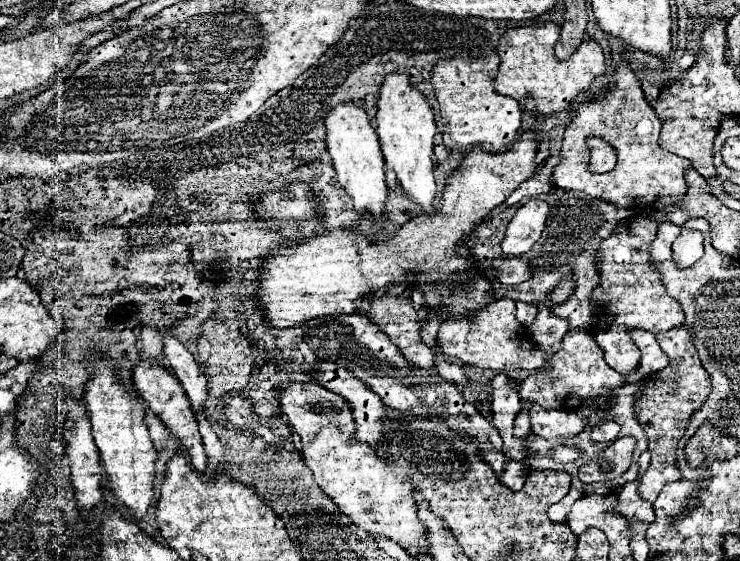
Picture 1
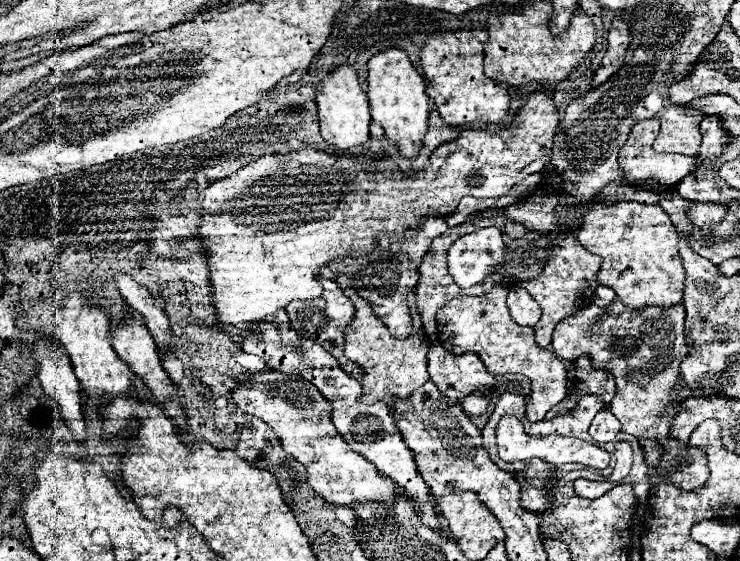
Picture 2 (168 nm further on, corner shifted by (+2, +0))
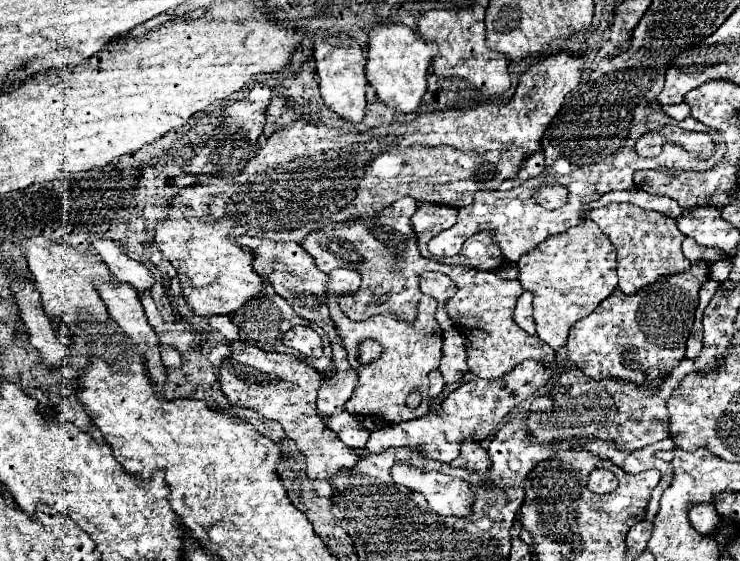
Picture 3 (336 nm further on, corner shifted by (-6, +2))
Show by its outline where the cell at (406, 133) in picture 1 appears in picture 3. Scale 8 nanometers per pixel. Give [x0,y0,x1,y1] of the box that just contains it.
[366,23,436,113]

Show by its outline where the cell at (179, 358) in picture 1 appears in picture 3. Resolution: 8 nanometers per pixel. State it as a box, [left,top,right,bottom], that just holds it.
[92,237,154,293]

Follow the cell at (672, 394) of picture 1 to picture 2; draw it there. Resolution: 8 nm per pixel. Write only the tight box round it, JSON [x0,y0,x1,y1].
[552,299,708,491]

